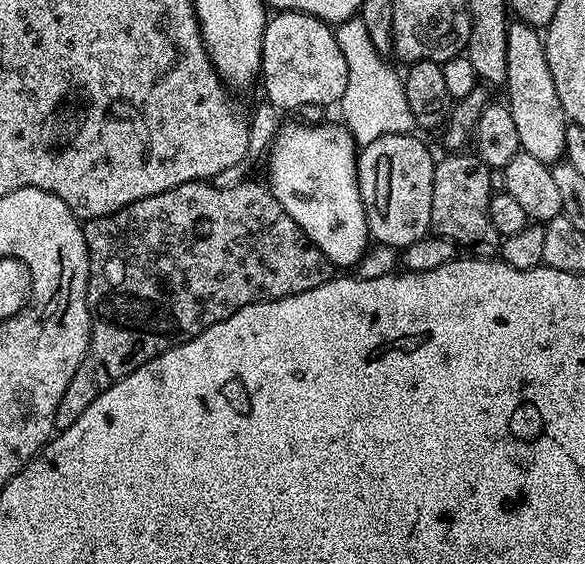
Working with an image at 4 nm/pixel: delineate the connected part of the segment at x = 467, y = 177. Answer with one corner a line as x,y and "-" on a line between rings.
447,153
436,162
433,173
433,205
431,206
431,231
448,239
456,248
471,247
475,257
491,257
500,250
501,237
493,229
493,217
489,217
489,201
492,168
486,167
474,153

